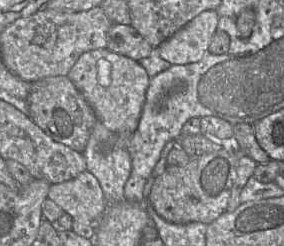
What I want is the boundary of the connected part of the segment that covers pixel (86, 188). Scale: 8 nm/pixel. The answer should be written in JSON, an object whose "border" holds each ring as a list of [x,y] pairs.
{"border":[[[87,170],[69,181],[51,184],[47,199],[54,201],[73,220],[86,225],[95,225],[106,208],[98,180]]]}

